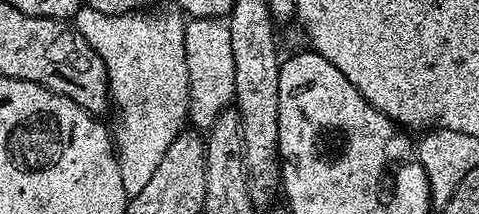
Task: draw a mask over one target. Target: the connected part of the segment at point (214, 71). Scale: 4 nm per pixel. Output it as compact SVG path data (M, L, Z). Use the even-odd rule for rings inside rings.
M217 18L188 19L184 30L184 56L189 88L188 121L196 129L207 130L233 102L235 62L228 23Z

